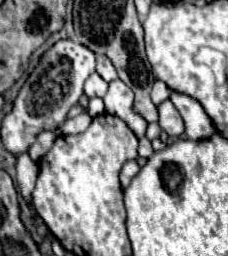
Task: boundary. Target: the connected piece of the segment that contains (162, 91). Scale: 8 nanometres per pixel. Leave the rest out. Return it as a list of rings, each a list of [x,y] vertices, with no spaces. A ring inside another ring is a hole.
[[[155,80],[153,90],[151,90],[153,104],[155,104],[155,106],[159,106],[159,104],[161,104],[161,102],[165,102],[169,96],[171,96],[171,90],[167,88],[167,84],[163,84],[163,82],[157,82],[157,80]]]

